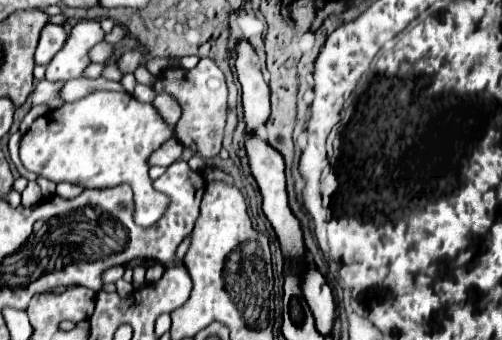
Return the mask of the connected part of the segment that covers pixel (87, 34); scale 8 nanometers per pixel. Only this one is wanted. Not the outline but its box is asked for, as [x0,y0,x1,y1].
[46,19,104,81]

